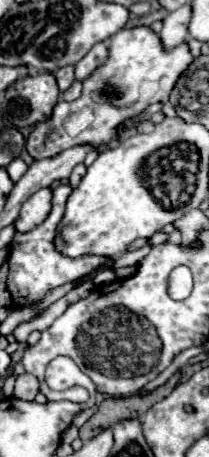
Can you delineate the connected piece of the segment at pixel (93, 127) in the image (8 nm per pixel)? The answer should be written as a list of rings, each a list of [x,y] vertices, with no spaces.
[[[144,26],[120,30],[110,38],[108,46],[110,58],[104,66],[96,68],[88,80],[84,80],[82,96],[74,102],[58,102],[52,116],[34,126],[26,142],[26,150],[34,160],[52,158],[68,146],[84,142],[94,146],[108,144],[116,138],[114,130],[126,116],[136,116],[154,102],[166,102],[176,80],[192,62],[192,54],[186,44],[166,52],[160,38]]]

